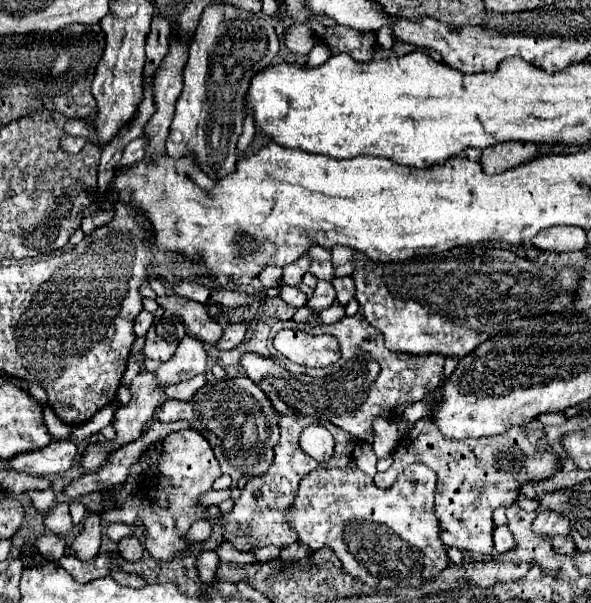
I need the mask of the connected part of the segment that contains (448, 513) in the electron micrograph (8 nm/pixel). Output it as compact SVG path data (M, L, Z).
M420 418L400 440L400 446L394 454L394 468L392 472L400 472L402 464L416 464L424 462L428 464L436 476L436 516L440 520L442 532L440 538L446 546L456 546L462 552L492 552L492 514L496 508L512 506L520 486L524 482L538 482L542 478L548 478L556 472L558 462L550 454L550 446L542 432L528 432L524 428L512 428L500 436L484 436L476 440L444 440L436 428L432 428L432 420Z

